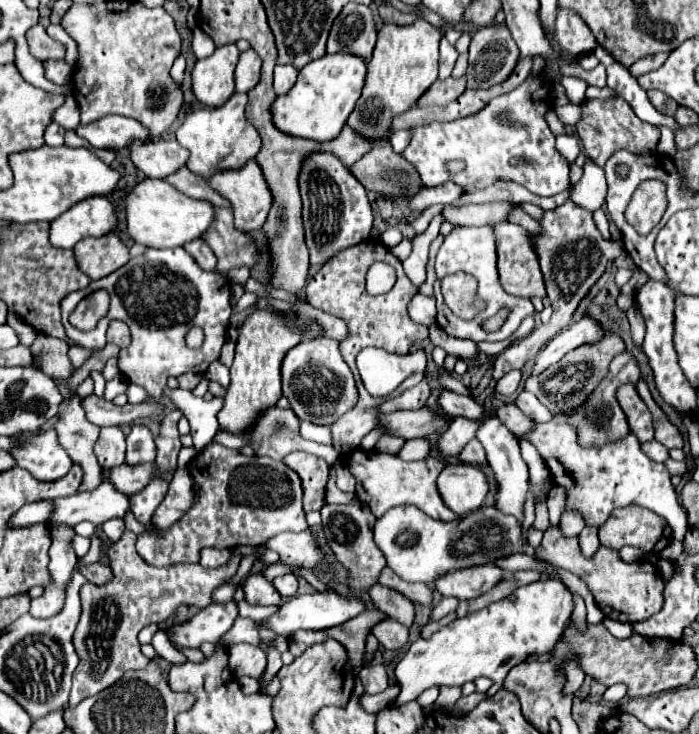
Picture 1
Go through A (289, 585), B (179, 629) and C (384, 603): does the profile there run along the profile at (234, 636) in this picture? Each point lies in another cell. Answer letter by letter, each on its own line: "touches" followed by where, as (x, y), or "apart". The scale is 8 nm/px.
A: apart
B: touches (229, 629)
C: apart

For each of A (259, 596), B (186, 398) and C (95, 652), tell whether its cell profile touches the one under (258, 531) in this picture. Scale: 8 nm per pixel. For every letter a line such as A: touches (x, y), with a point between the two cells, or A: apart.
A: apart
B: touches (204, 448)
C: touches (155, 565)

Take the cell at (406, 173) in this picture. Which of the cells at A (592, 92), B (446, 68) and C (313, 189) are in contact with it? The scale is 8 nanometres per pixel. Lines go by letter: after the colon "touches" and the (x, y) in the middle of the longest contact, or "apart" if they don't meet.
A: apart
B: apart
C: touches (357, 179)

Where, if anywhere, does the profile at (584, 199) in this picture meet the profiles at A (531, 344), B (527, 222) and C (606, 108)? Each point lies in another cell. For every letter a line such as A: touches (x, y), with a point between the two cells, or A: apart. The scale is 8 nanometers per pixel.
A: touches (579, 205)
B: apart
C: touches (595, 162)

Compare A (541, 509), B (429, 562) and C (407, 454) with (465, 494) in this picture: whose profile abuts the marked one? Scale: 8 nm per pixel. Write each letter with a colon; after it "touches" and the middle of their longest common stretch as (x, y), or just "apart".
A: apart
B: touches (470, 512)
C: apart

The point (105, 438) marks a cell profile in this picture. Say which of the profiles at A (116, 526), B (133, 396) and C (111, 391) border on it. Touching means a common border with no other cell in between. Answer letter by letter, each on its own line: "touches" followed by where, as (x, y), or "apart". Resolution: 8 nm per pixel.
A: apart
B: apart
C: apart

